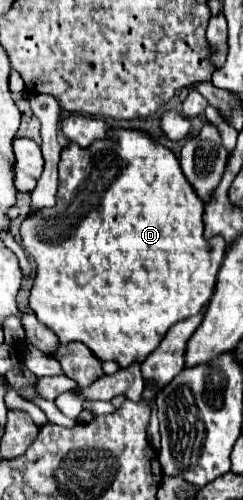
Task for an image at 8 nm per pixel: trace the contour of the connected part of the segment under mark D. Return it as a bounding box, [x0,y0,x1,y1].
[21,130,227,368]

